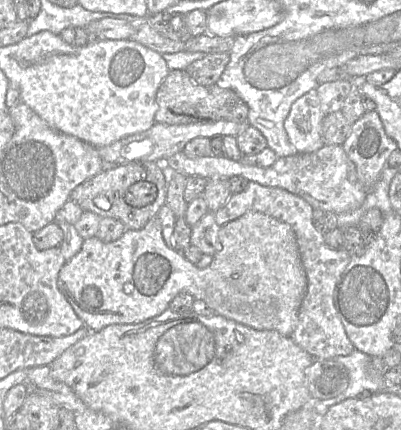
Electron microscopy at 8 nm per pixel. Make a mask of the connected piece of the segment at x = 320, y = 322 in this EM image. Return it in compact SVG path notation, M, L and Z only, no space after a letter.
M250 181L245 190L231 194L226 204L214 212L216 223L222 227L247 212L257 211L291 226L296 236L301 261L307 275L307 290L299 309L298 322L290 336L293 341L315 359L334 359L347 356L355 348L334 306L334 290L349 264L351 255L345 249L332 249L324 241L324 234L312 223L312 206L303 198L287 190L268 187Z

